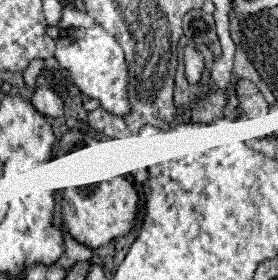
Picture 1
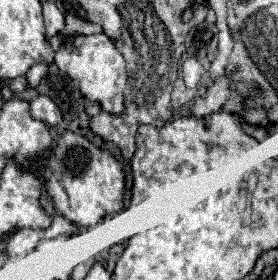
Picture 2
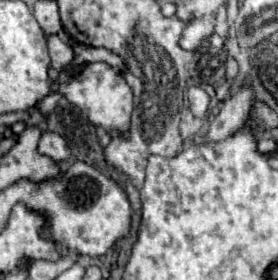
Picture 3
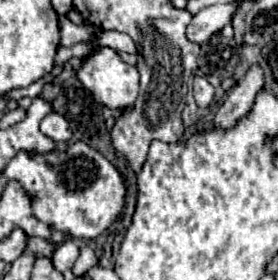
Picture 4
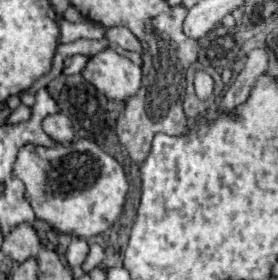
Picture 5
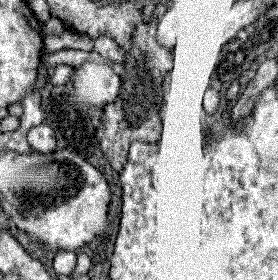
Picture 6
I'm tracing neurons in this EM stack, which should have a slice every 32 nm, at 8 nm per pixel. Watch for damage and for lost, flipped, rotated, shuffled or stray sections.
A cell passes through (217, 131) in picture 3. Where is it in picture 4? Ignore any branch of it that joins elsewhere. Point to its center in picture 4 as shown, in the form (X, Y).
(238, 104)

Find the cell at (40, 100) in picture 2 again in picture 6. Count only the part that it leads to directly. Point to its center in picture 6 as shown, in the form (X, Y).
(42, 139)

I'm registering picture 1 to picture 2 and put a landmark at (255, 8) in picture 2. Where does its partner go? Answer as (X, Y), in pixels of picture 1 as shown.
(259, 11)

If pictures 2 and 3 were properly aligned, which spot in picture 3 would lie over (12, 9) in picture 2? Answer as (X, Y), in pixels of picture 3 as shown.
(17, 44)

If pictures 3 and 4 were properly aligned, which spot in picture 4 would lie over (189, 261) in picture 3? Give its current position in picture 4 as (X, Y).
(183, 250)

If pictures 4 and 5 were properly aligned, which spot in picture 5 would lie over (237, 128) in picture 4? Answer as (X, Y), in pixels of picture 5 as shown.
(240, 118)

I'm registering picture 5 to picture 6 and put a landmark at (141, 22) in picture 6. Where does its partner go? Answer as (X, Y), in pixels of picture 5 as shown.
(163, 14)

